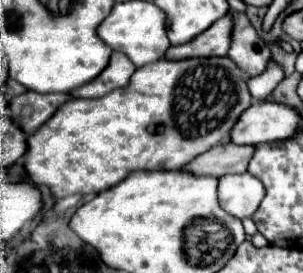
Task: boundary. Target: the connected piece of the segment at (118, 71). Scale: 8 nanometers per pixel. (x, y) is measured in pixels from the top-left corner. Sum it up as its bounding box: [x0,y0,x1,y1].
[68,52,136,98]

